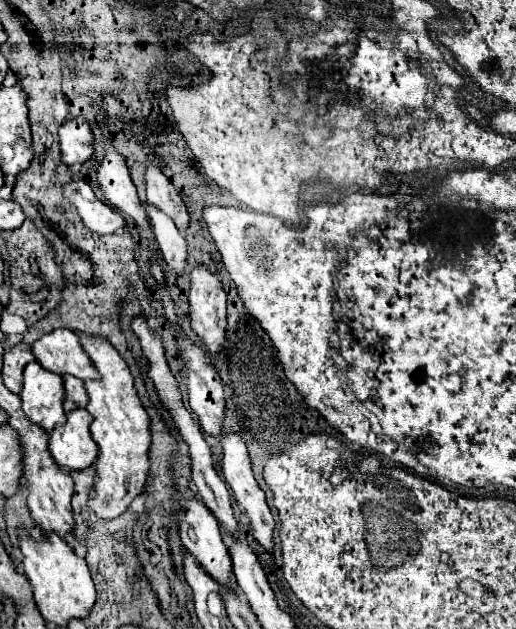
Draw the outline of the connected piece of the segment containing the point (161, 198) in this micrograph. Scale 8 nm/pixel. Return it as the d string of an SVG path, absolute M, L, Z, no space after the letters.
M148 166L146 170L146 198L160 212L168 214L180 232L188 228L190 216L188 216L186 204L158 166Z

